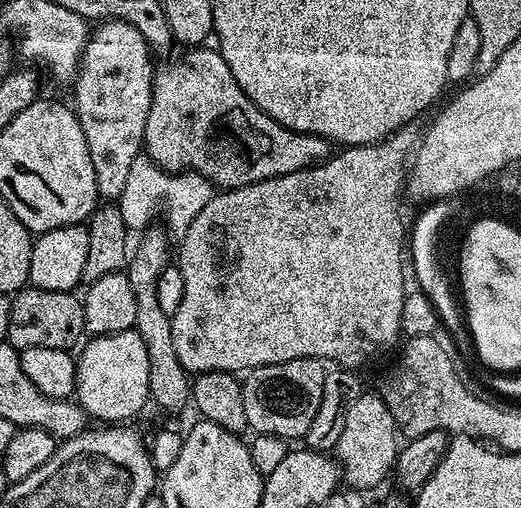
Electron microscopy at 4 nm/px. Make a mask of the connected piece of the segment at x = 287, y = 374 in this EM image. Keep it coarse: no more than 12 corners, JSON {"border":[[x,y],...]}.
{"border":[[310,356],[251,368],[250,428],[301,441],[327,371]]}

